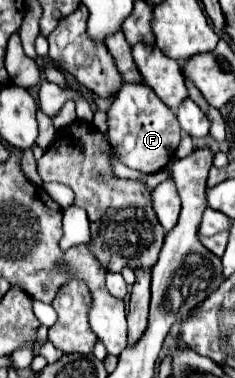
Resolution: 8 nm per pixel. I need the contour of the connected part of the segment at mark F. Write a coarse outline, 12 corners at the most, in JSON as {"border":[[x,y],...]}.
{"border":[[123,84],[109,112],[113,154],[163,170],[181,140],[147,84]]}

